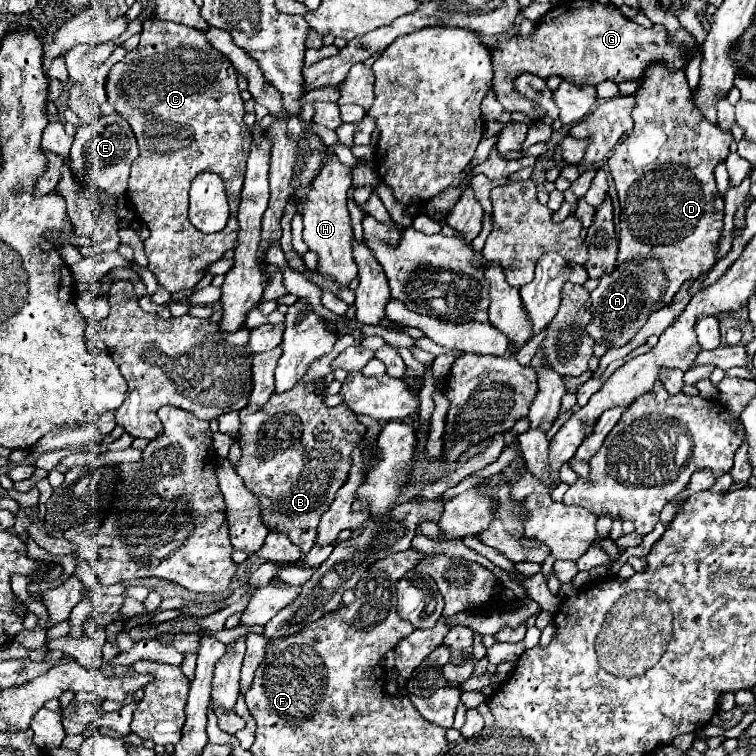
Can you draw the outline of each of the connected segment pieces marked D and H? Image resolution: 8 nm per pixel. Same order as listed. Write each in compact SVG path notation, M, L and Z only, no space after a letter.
M662 64L648 66L640 90L636 92L636 108L632 110L634 130L614 148L608 158L610 174L620 200L620 234L618 234L618 264L640 258L658 258L666 274L668 286L654 310L670 306L684 282L694 282L706 274L716 262L716 242L724 226L724 200L716 190L714 168L726 160L732 134L714 126L692 106L692 92L684 72L670 72Z
M336 156L326 162L320 176L314 180L306 204L302 210L304 220L304 242L318 254L318 272L324 276L332 276L340 286L348 286L356 274L358 266L352 256L352 224L348 214L348 188L352 186L350 168L344 166Z

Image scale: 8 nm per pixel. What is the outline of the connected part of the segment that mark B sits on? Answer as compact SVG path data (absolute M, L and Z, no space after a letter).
M350 334L338 336L332 352L314 360L292 390L272 394L262 408L248 406L240 410L238 442L242 456L234 470L244 480L244 486L258 498L264 526L274 532L284 532L302 554L314 546L320 516L332 506L330 502L336 490L348 478L352 448L356 448L360 436L366 432L366 426L356 420L346 404L330 408L320 400L332 358L360 342L360 338Z

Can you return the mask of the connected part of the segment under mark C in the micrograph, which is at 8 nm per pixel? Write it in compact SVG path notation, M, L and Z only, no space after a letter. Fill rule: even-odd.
M148 18L142 28L140 46L128 52L126 60L118 62L110 70L106 92L108 102L132 126L140 148L140 156L132 164L126 198L134 206L132 210L136 212L136 216L150 228L150 238L144 242L144 252L150 260L148 268L166 292L174 294L178 290L190 290L202 280L206 268L218 262L224 252L236 248L238 242L236 214L240 206L240 190L246 170L244 164L248 158L248 148L252 144L252 132L244 122L246 110L236 86L236 70L222 52L214 50L212 44L206 44L202 32L172 24L168 20ZM200 172L216 172L226 186L230 218L226 228L216 234L202 234L192 228L188 220L188 190L192 180Z

